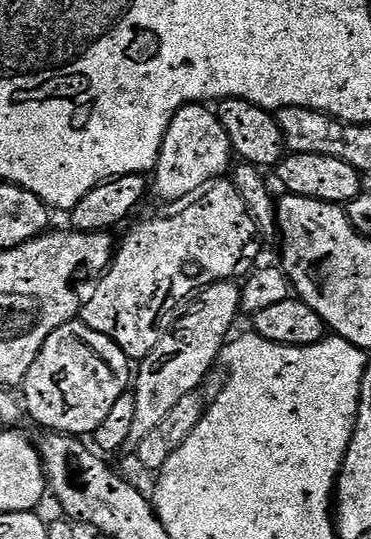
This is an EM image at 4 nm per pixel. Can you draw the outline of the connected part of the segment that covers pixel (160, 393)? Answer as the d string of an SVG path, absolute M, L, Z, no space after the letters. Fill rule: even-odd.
M233 281L210 283L209 286L200 288L199 294L189 305L185 316L169 332L166 330L162 334L161 340L157 342L155 349L151 349L146 359L140 360L138 367L141 368L137 371L137 379L135 371L137 400L135 421L131 425L133 441L138 441L151 432L187 392L196 392L195 389L200 385L201 378L208 373L209 366L218 362L221 348L230 338L229 330L241 311L240 286Z

